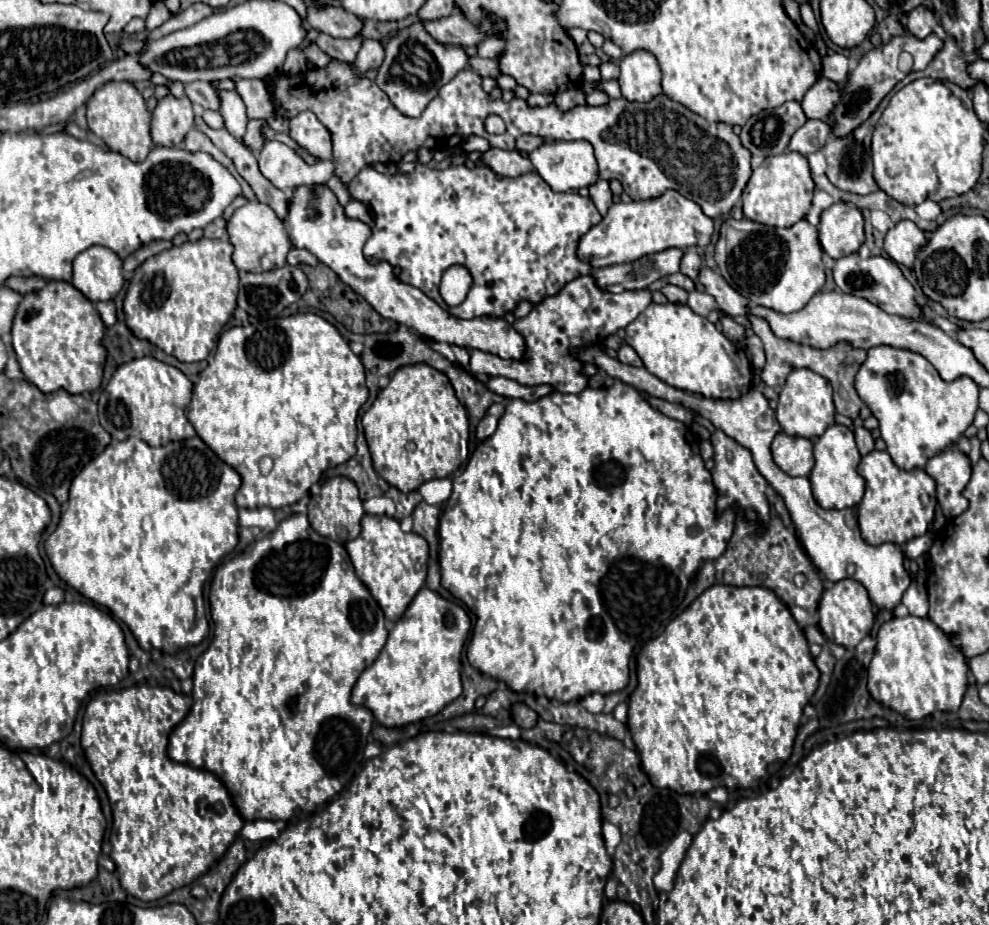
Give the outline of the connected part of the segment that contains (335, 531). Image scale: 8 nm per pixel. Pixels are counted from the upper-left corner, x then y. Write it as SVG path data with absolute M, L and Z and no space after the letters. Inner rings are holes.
M346 477L328 479L320 491L320 503L316 507L308 507L308 509L310 509L308 519L310 519L310 525L316 533L330 537L332 541L342 543L342 545L360 535L360 529L362 529L360 519L364 515L364 509L362 509L362 501L358 497L358 489L356 489L354 481L350 481Z

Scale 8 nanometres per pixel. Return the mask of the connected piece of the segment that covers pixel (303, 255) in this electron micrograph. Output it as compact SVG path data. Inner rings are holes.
M292 249L292 251L288 253L288 263L290 263L290 265L306 263L306 265L310 265L310 267L316 267L320 261L318 261L312 253L308 253L306 249Z

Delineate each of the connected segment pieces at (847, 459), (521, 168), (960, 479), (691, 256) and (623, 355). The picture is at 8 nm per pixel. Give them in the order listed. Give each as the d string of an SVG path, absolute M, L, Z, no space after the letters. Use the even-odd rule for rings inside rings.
M832 425L822 437L814 441L814 459L816 465L810 473L812 493L820 507L824 509L848 509L856 507L864 497L864 479L858 475L860 453L856 449L854 433L844 425Z
M490 147L488 151L482 153L480 159L486 167L490 167L496 175L502 175L502 177L522 175L522 173L534 171L534 165L530 163L530 159L516 149L514 151L502 151L502 149Z
M948 447L944 453L932 457L924 471L936 481L936 499L942 507L942 513L952 519L968 507L968 501L960 497L964 485L968 485L972 475L972 465L968 455L956 447Z
M686 251L684 257L682 257L682 263L680 263L680 271L682 271L684 275L688 275L690 279L696 281L700 267L702 267L702 259L698 257L698 253L694 253L694 251Z
M624 343L624 347L618 351L618 361L620 363L626 363L626 365L632 365L632 367L642 367L642 361L640 357L636 355L636 351Z

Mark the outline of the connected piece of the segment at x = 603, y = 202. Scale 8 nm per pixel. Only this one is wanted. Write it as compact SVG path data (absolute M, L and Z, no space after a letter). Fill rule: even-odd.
M598 181L596 185L590 187L590 199L594 201L596 209L600 211L600 215L604 217L604 213L608 211L608 207L612 205L612 191L608 181Z

